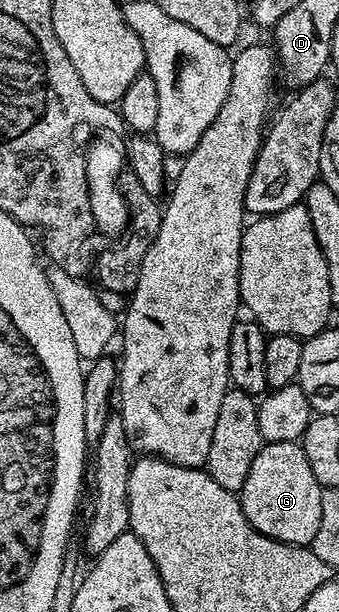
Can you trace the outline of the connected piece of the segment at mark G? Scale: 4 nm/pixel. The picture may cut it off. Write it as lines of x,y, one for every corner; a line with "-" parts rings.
262,443
255,462
251,462
239,499
243,514
255,531
284,544
309,546
319,528
322,491
321,483
311,474
311,462
307,462
300,443

